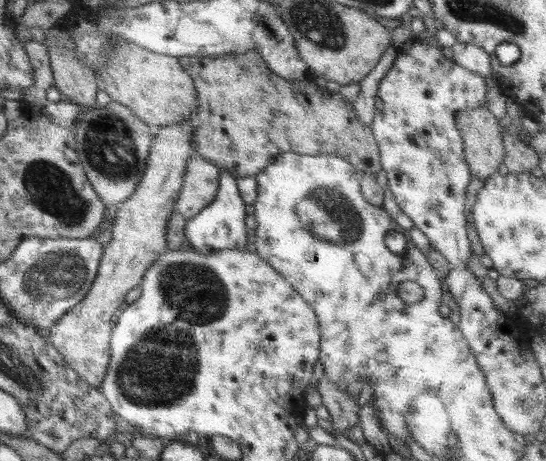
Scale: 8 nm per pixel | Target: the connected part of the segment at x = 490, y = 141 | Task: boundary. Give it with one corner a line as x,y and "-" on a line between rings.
487,106
457,111
454,118
462,138
464,156
469,172
471,172
471,178
485,181
497,172
505,158
505,147
502,141
503,124
491,114

